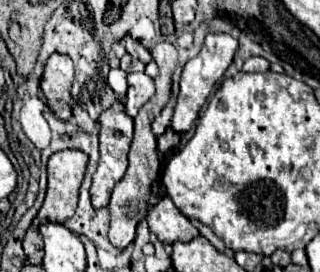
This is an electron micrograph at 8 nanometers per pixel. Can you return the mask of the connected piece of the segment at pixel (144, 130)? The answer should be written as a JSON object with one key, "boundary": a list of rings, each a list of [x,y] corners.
{"boundary":[[[160,42],[152,48],[152,58],[160,68],[160,74],[156,78],[156,94],[140,108],[138,116],[134,118],[134,140],[132,140],[132,148],[128,154],[130,166],[124,174],[124,178],[114,186],[112,190],[112,198],[108,204],[110,210],[110,242],[116,248],[126,248],[136,234],[136,226],[142,218],[146,218],[148,214],[148,198],[150,198],[150,186],[154,182],[154,178],[158,176],[158,168],[160,168],[160,160],[158,160],[158,150],[156,150],[156,136],[152,132],[152,122],[154,118],[160,114],[160,110],[168,104],[170,98],[170,86],[172,86],[172,72],[176,70],[178,64],[178,52],[170,42]]]}

